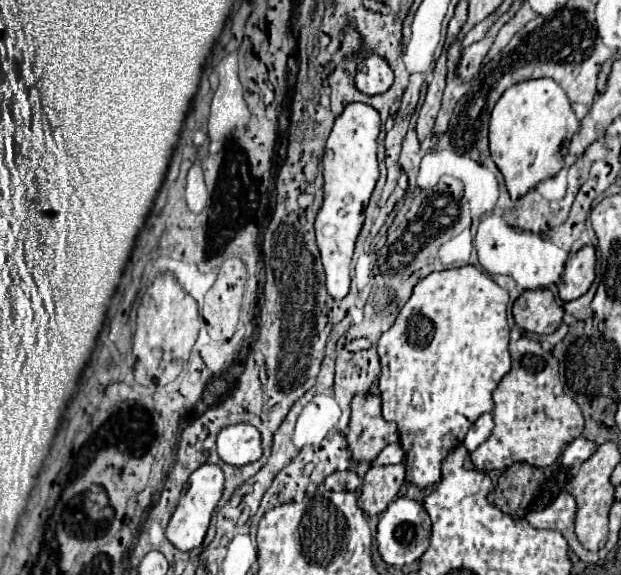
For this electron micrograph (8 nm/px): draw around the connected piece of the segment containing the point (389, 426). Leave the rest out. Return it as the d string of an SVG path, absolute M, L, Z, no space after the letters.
M354 395L346 439L356 461L372 461L388 443L398 441L396 423L382 417L378 395Z

